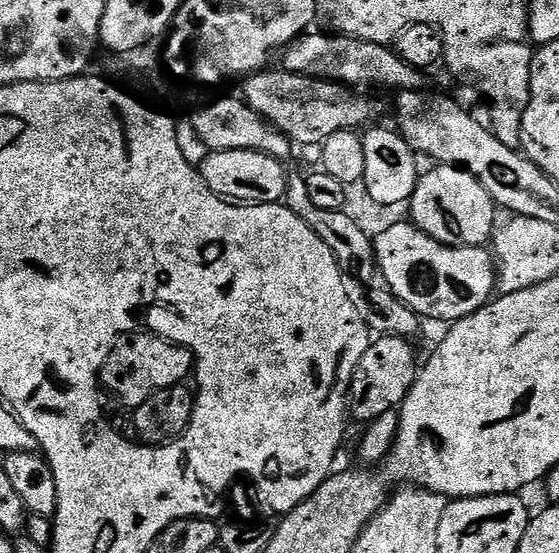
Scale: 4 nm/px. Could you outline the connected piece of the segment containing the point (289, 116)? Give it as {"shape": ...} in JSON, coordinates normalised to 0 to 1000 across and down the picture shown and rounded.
{"shape":[[[485,121],[447,134],[433,148],[431,175],[453,201],[460,201],[460,208],[513,242],[530,264],[576,264],[589,244],[603,244],[612,233],[648,235],[648,226],[662,215],[664,183],[642,170],[648,166],[597,146],[567,146],[560,139],[494,125]]]}

